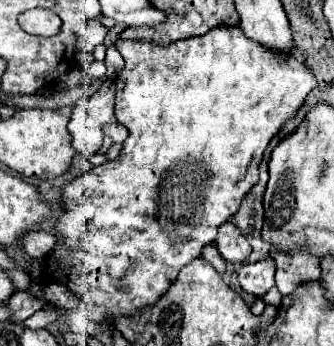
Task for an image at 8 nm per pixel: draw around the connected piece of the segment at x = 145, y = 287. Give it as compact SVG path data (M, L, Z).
M218 26L218 28L210 30L206 36L178 40L168 46L160 46L160 44L146 42L146 40L116 40L114 46L126 60L122 74L118 74L118 78L116 78L116 120L128 128L128 138L124 140L122 150L116 160L104 162L102 166L92 168L90 172L78 176L76 180L72 180L70 184L66 184L60 190L60 200L62 200L64 212L58 216L58 220L52 228L54 236L56 236L56 246L50 252L50 256L44 260L46 283L61 283L72 294L76 294L80 300L75 308L85 309L85 305L90 304L92 312L81 312L87 325L89 321L108 322L110 328L112 328L116 316L134 316L142 308L154 306L156 300L176 280L180 268L186 266L188 262L192 262L194 258L198 258L202 248L214 242L218 226L228 222L238 212L244 194L258 182L258 164L262 160L262 154L264 154L268 142L280 132L280 128L290 118L296 116L298 108L304 104L306 94L310 92L310 88L316 86L312 72L306 68L304 62L296 60L294 54L274 54L268 48L248 40L238 26L234 26L234 28Z

